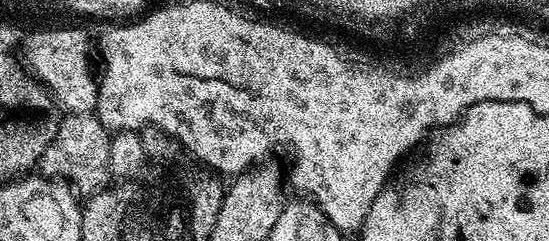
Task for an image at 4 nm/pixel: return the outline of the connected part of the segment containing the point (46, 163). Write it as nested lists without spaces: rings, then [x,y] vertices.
[[[92,114],[65,115],[58,122],[55,137],[51,137],[51,145],[43,153],[39,164],[42,176],[54,181],[64,181],[74,192],[88,197],[94,191],[100,191],[110,182],[109,140],[110,134],[101,122]]]

